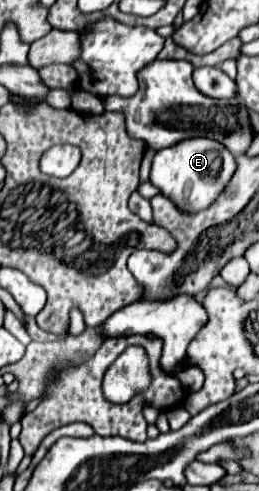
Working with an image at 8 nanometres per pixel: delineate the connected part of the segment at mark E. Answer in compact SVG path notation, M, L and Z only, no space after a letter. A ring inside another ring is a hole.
M189 138L163 148L153 156L149 180L161 188L161 194L175 200L181 210L199 212L207 208L215 196L219 196L219 192L227 186L227 180L231 180L231 172L235 172L235 160L221 142L209 138Z

